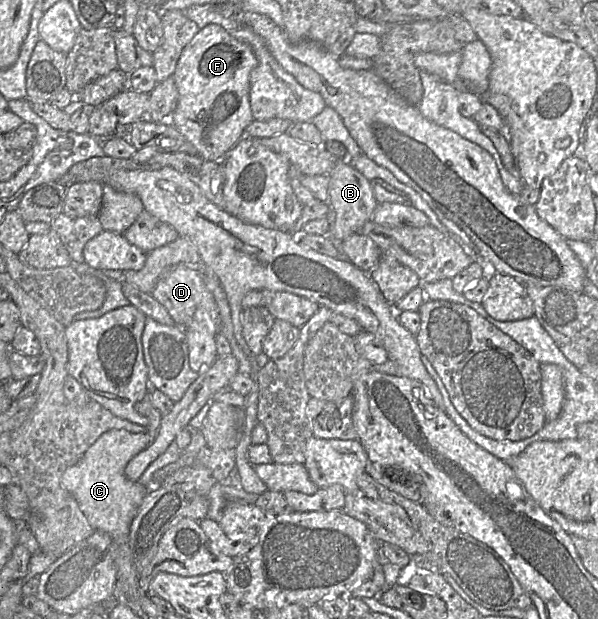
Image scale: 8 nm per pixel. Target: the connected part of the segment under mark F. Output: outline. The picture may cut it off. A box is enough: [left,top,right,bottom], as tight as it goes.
[161,24,257,161]

